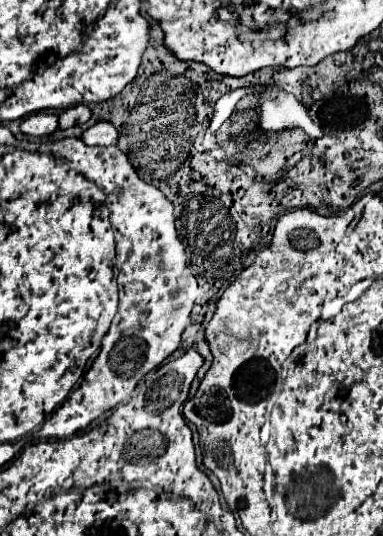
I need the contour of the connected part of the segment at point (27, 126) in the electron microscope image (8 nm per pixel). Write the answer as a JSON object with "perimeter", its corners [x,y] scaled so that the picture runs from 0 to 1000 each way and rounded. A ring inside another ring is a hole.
{"perimeter":[[[86,213],[55,228],[55,246],[70,254],[123,254],[149,243],[149,213]]]}

